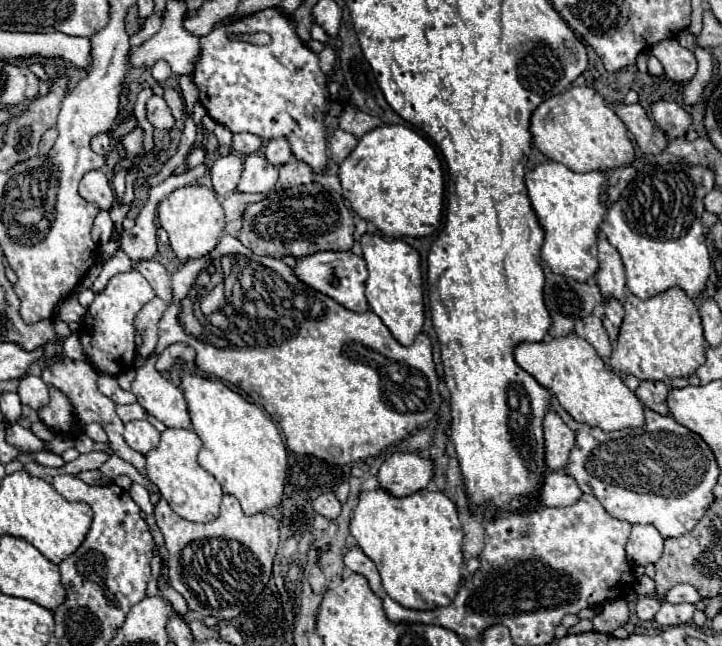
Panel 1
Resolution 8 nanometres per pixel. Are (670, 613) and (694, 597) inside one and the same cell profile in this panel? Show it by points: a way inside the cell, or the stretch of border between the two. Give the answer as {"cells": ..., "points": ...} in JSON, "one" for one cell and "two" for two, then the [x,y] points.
{"cells":"two","points":[[665,599],[668,602],[671,602],[672,604],[690,603],[694,605]]}

